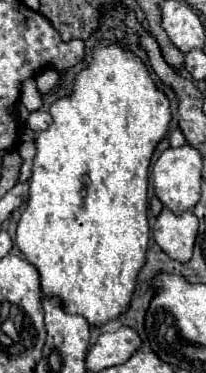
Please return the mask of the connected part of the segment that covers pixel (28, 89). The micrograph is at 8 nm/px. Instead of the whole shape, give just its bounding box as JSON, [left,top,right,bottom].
[21,79,43,113]

